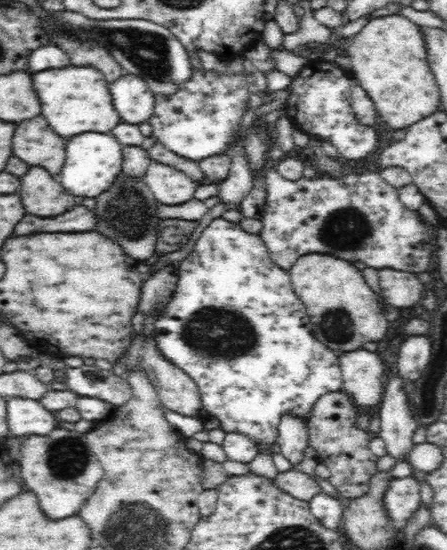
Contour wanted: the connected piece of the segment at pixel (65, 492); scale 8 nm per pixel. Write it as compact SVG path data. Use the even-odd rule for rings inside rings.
M56 428L45 437L25 438L21 447L19 476L24 489L31 489L39 497L39 505L49 519L63 519L77 515L85 499L95 491L103 479L104 469L97 456L89 449L85 435L77 431Z

